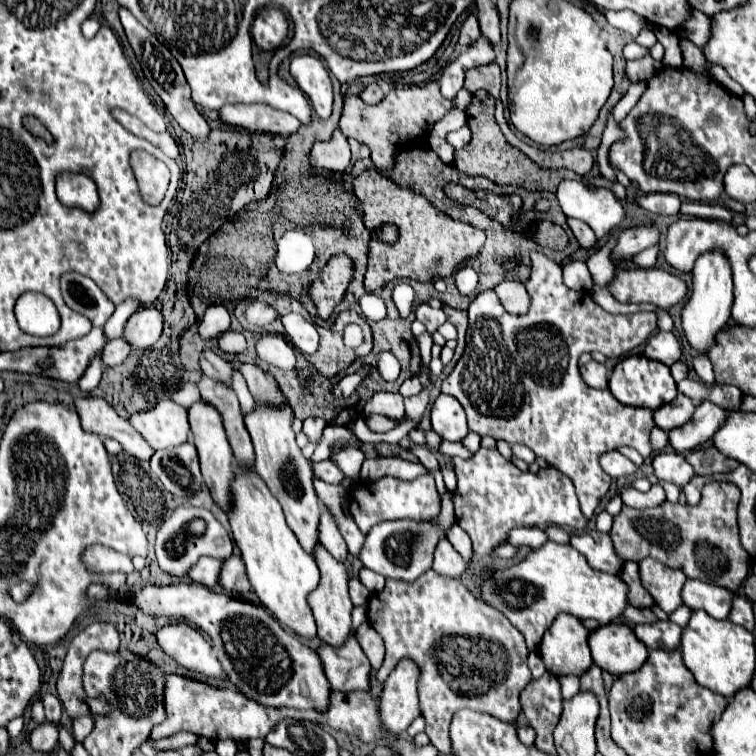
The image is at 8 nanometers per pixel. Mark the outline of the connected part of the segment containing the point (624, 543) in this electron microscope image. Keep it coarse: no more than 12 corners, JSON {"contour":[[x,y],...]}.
{"contour":[[707,483],[701,503],[623,505],[617,557],[681,569],[737,591],[749,553],[739,489]]}

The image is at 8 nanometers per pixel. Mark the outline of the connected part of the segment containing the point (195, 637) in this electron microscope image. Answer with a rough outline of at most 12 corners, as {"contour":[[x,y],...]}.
{"contour":[[169,623],[155,633],[163,653],[183,669],[225,677],[201,631]]}

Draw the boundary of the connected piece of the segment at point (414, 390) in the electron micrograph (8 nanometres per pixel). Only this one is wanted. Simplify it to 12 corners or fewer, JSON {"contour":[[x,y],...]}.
{"contour":[[417,377],[407,379],[399,393],[411,397],[421,392],[422,385]]}

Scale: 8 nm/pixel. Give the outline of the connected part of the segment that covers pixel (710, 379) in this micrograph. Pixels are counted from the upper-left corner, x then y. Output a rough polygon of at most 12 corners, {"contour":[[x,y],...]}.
{"contour":[[705,355],[693,359],[705,385],[715,383],[711,361]]}

